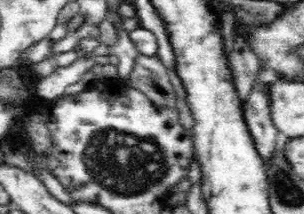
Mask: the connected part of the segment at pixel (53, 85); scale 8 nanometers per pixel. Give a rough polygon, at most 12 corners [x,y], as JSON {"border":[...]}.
{"border":[[82,54],[36,83],[36,94],[50,102],[79,81],[95,64]]}

